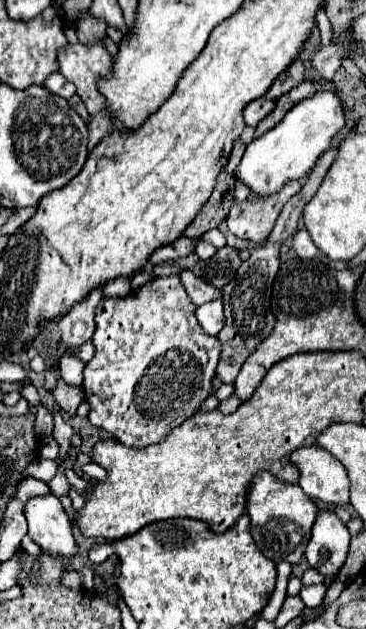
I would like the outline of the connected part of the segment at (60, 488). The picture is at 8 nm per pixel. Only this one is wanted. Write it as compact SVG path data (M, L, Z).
M58 470L56 476L48 482L48 486L50 486L50 490L52 490L58 498L68 496L68 492L70 492L70 484L68 484L68 480L66 480L66 476L64 476L64 470Z

